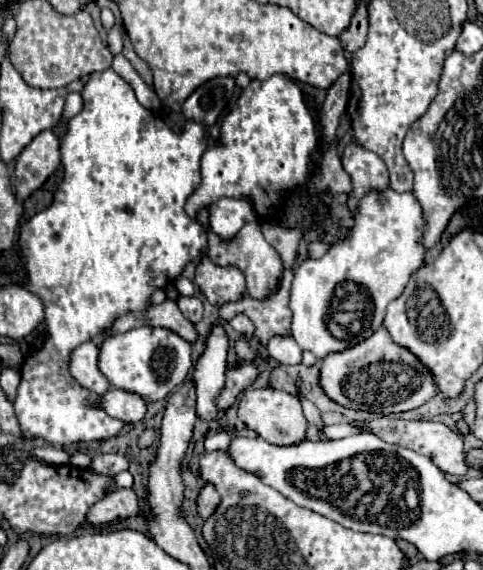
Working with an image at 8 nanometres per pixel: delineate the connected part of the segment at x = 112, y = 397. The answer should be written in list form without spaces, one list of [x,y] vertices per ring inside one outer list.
[[[111,388],[105,396],[101,406],[111,418],[119,418],[127,424],[141,422],[147,412],[147,402],[133,392],[121,392],[119,388]]]

